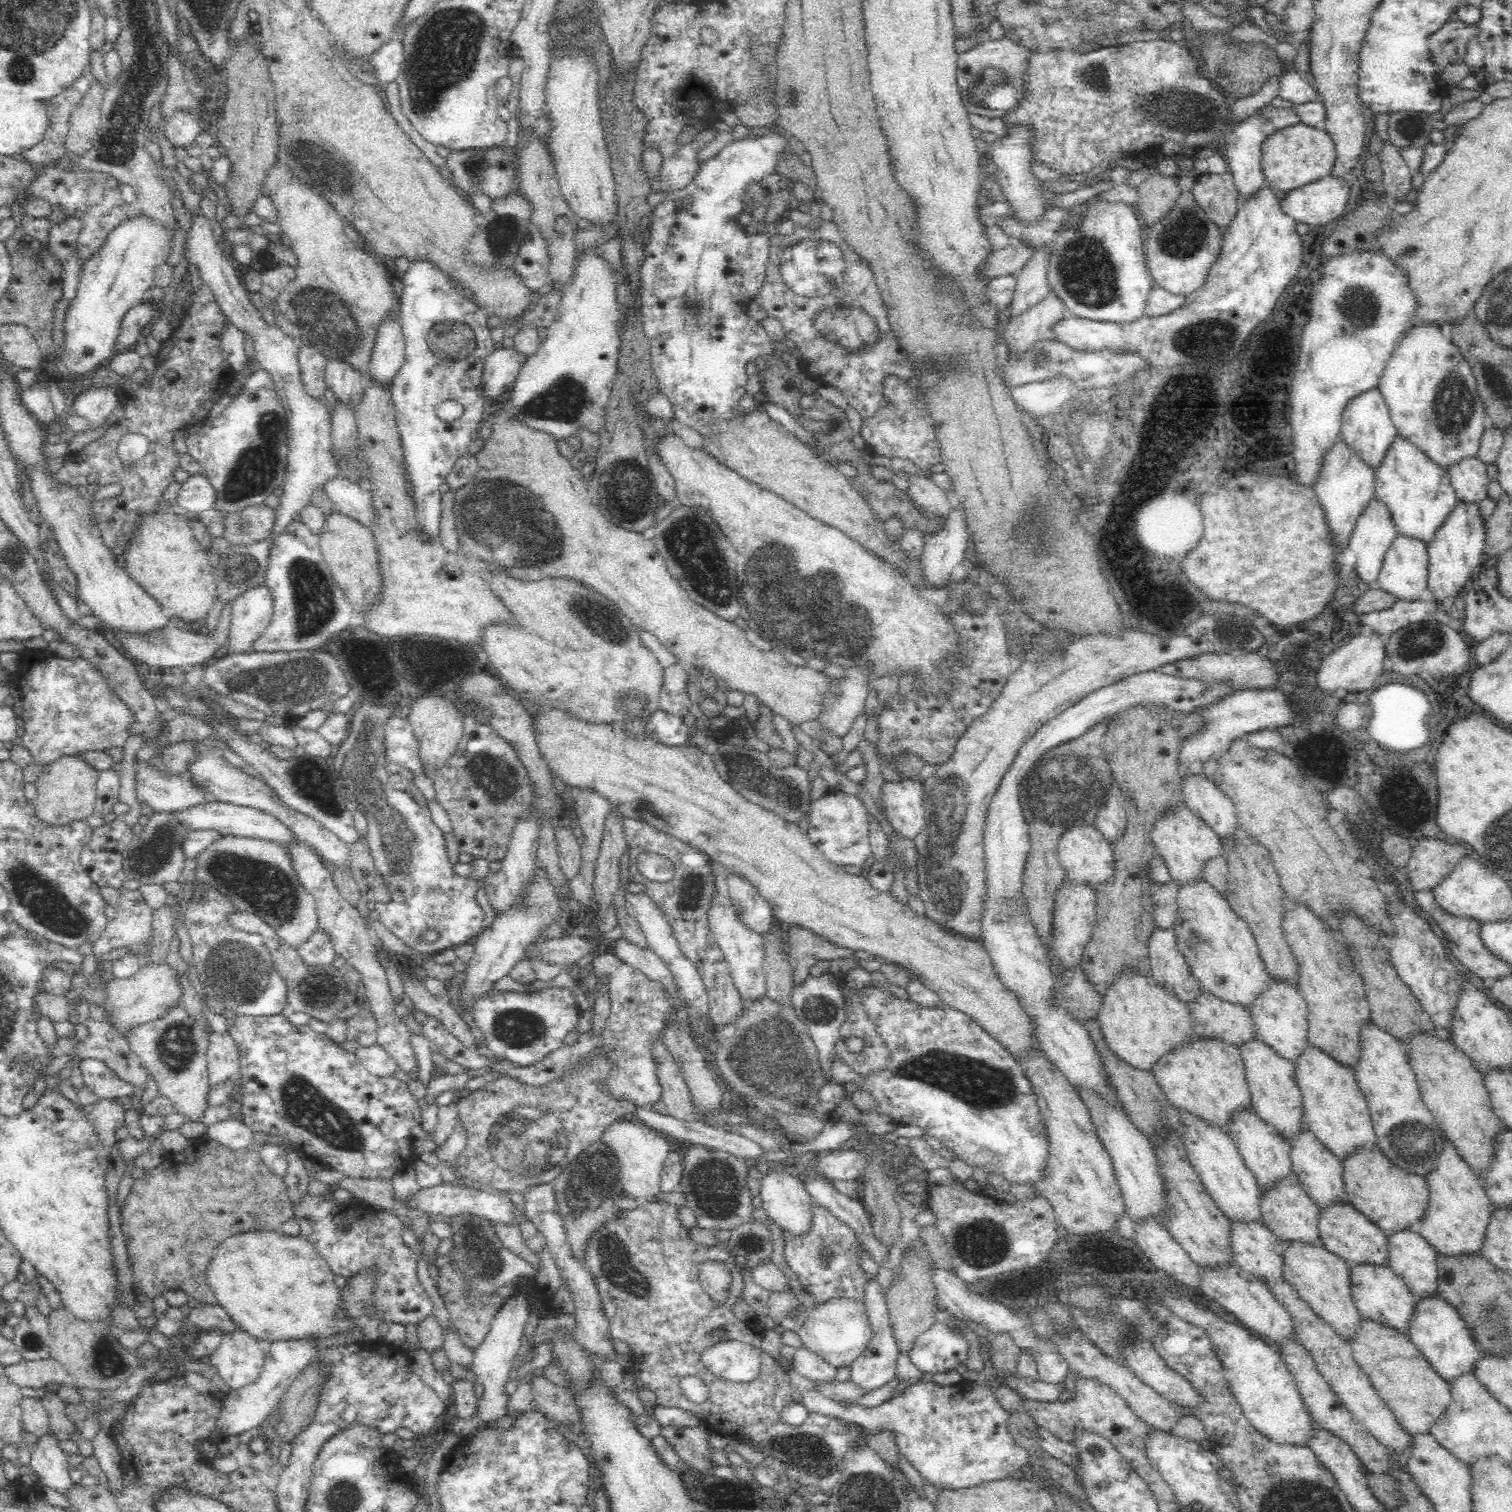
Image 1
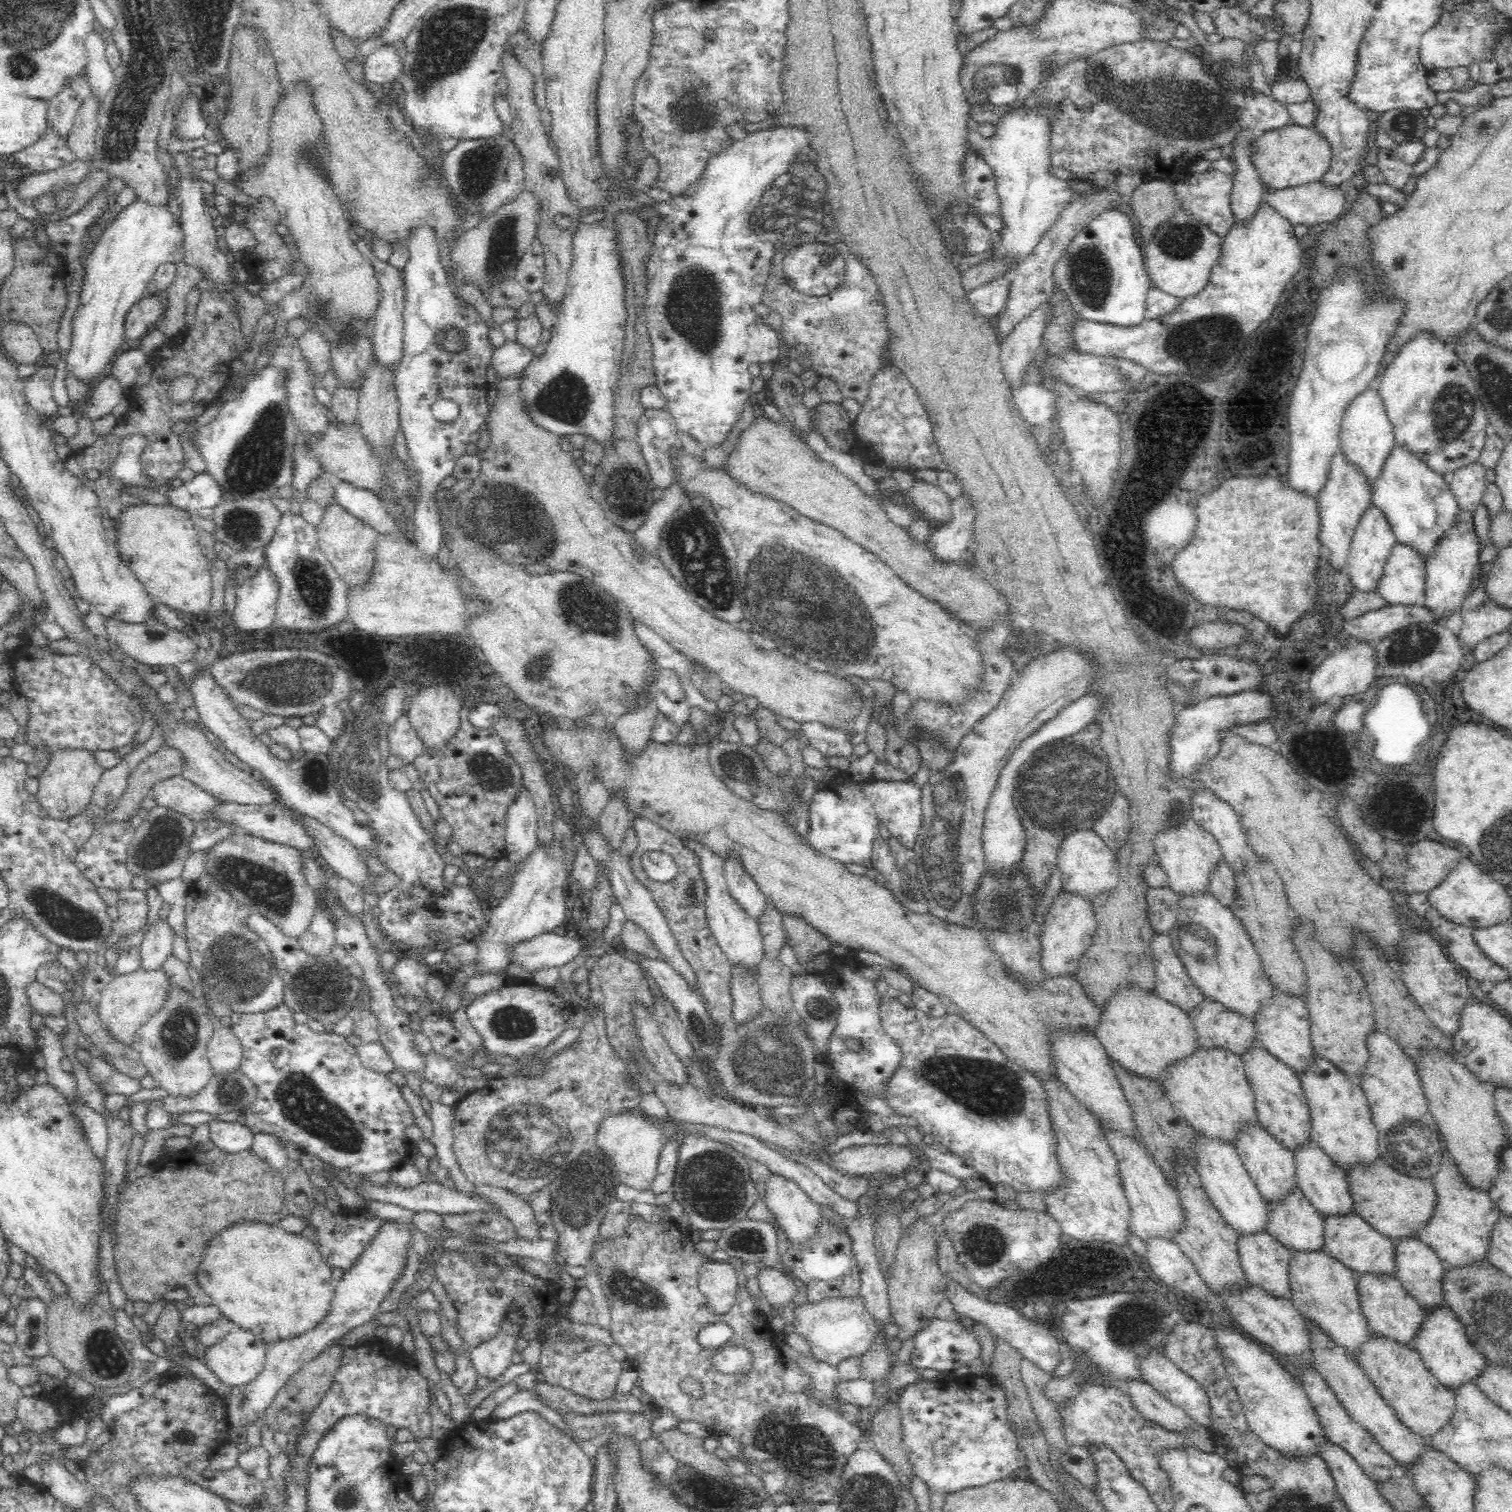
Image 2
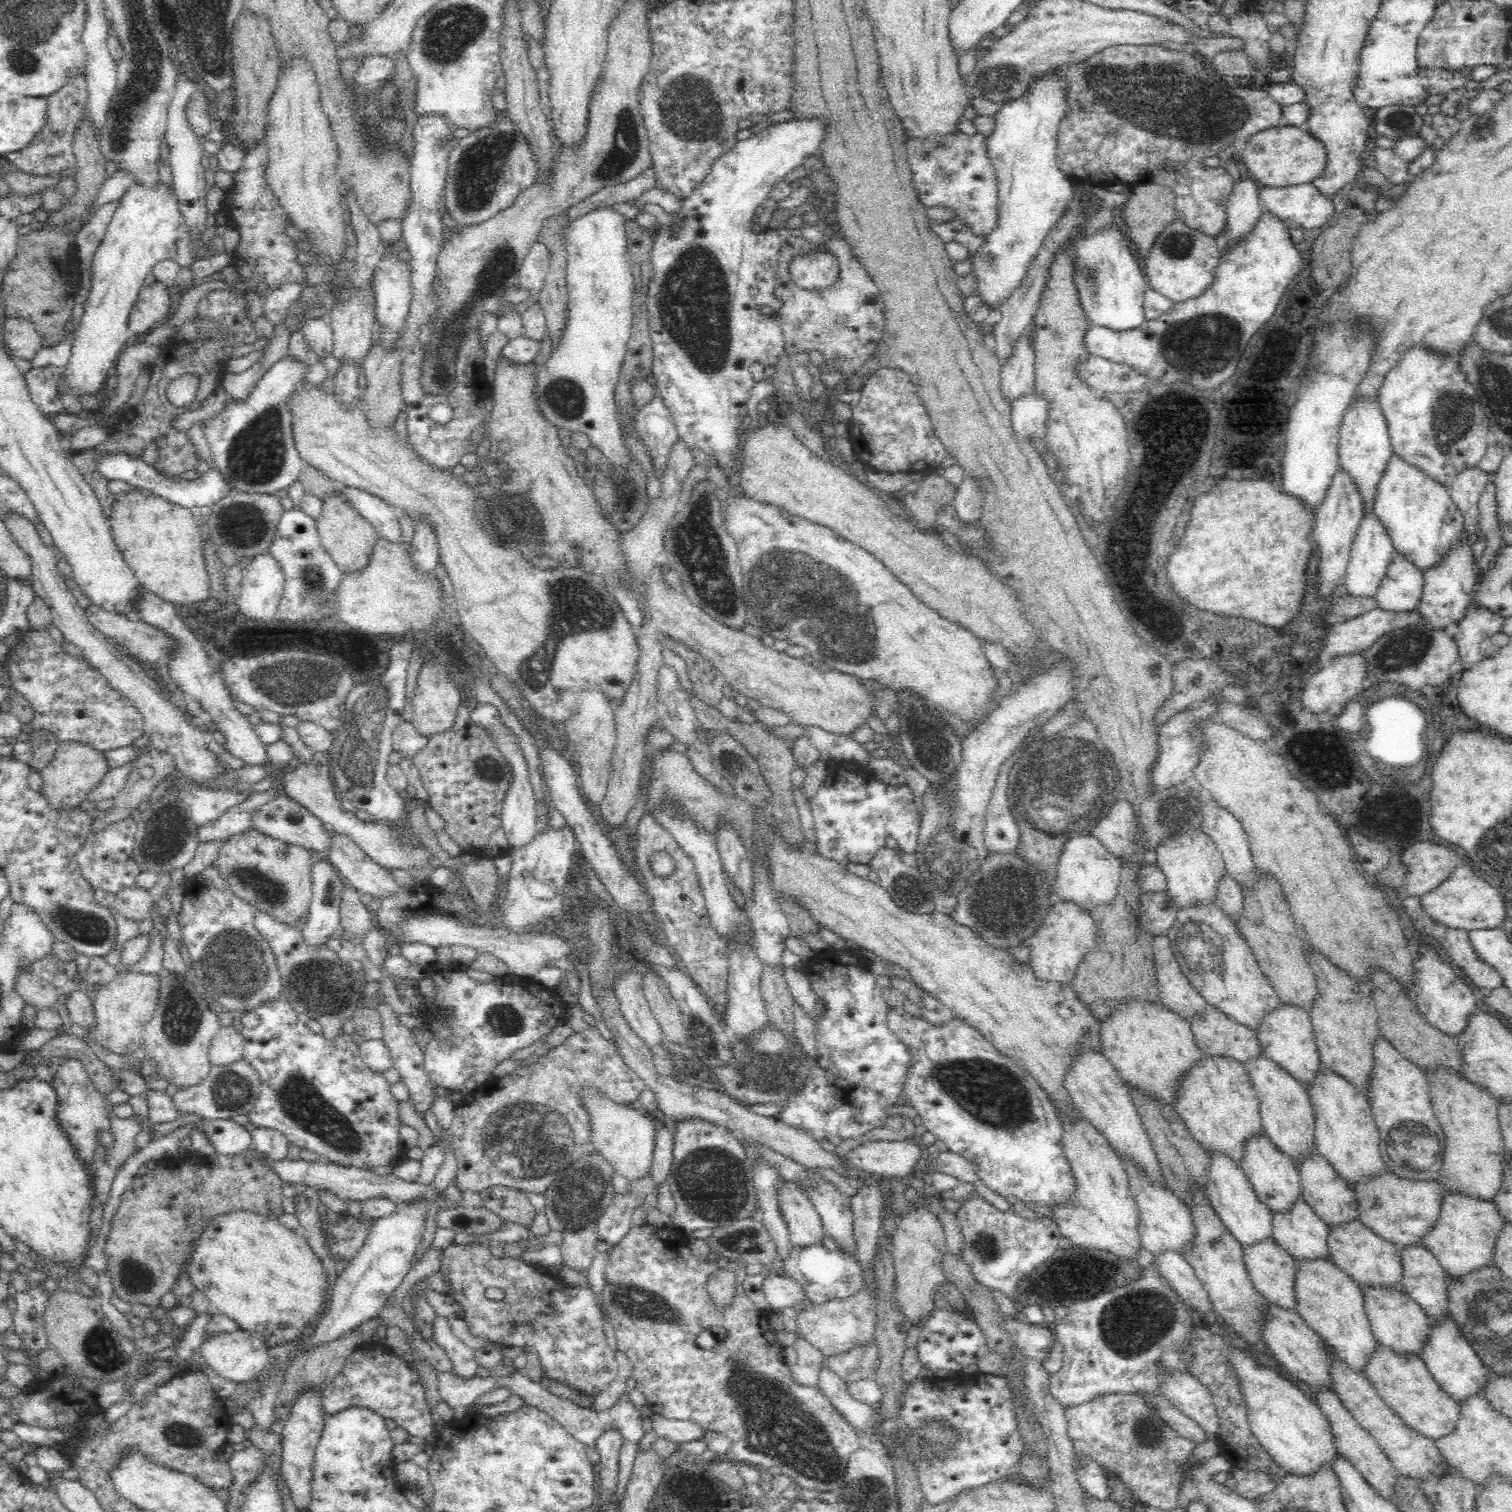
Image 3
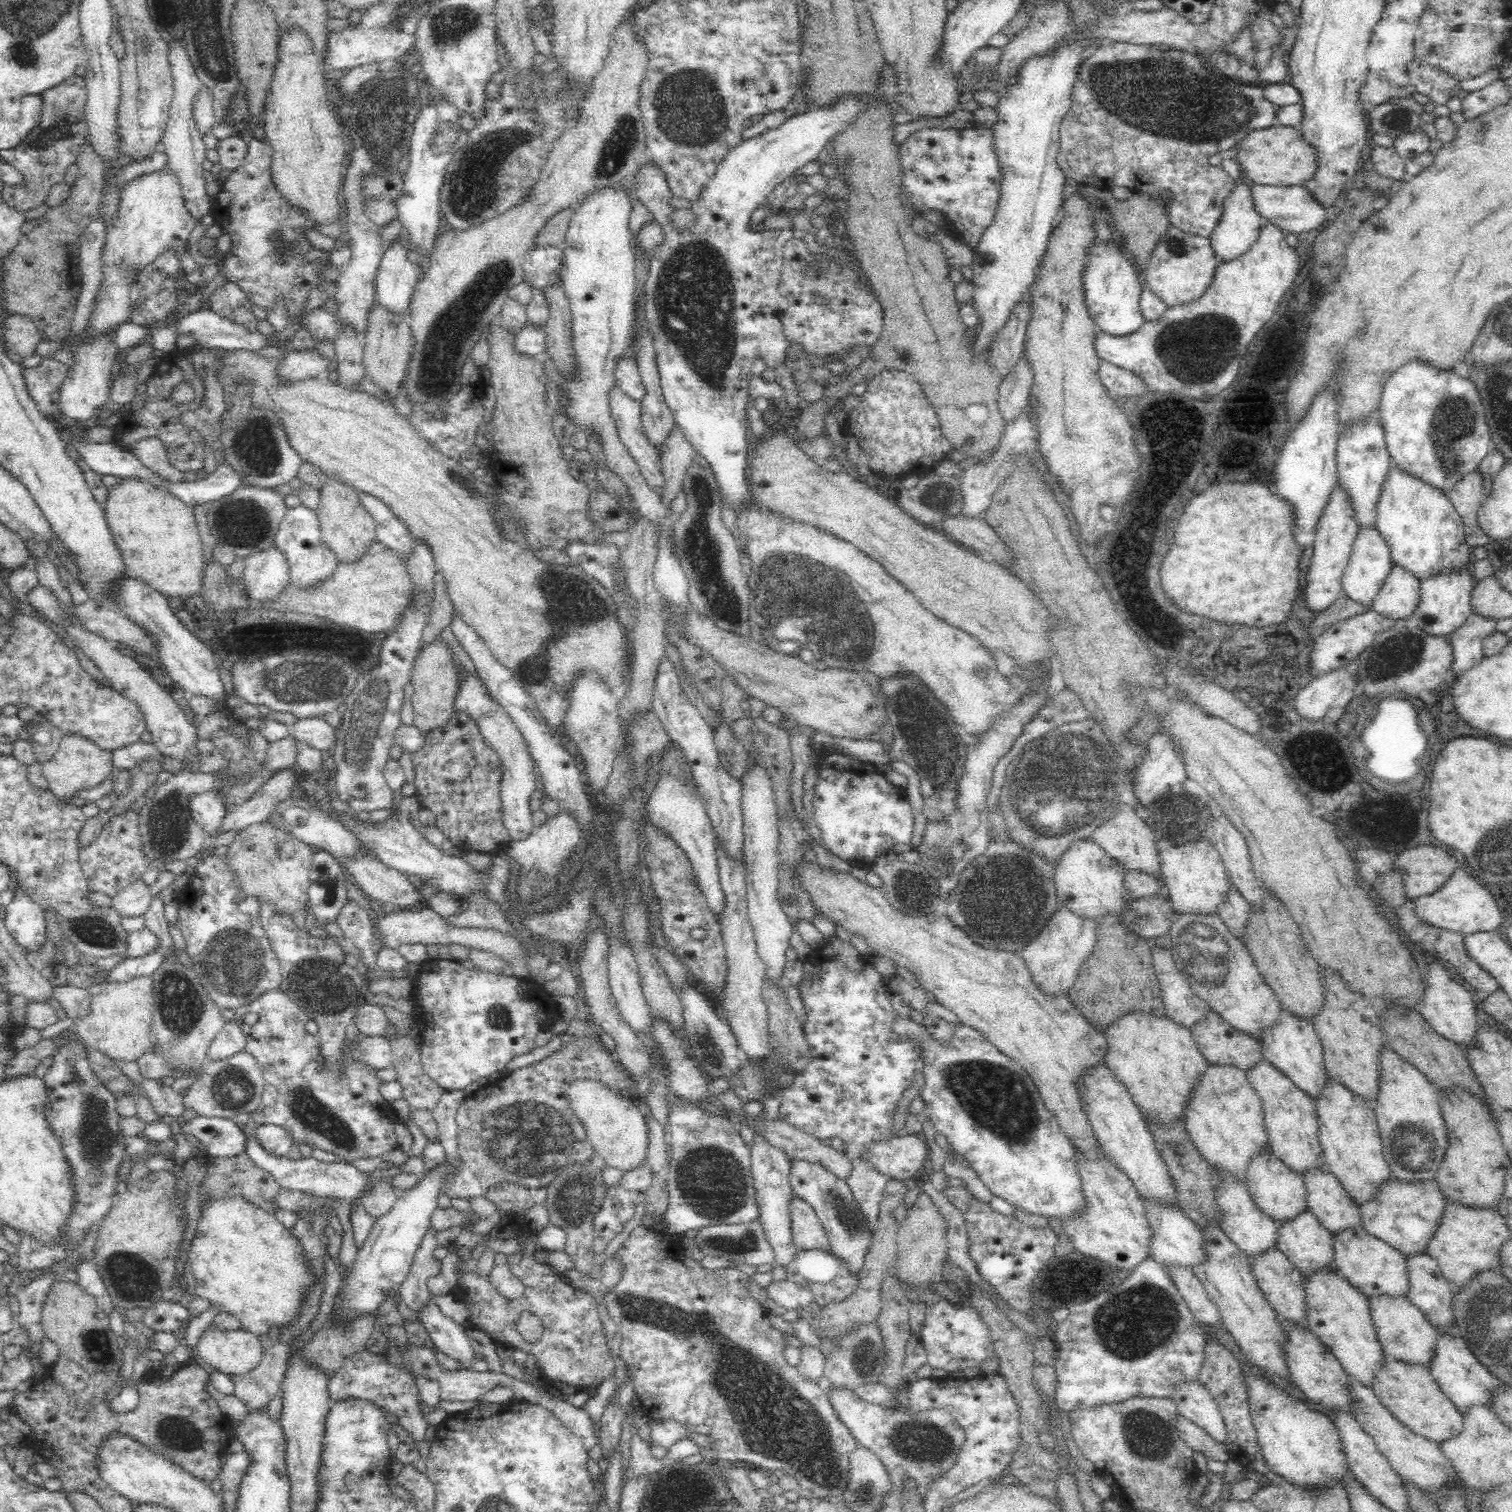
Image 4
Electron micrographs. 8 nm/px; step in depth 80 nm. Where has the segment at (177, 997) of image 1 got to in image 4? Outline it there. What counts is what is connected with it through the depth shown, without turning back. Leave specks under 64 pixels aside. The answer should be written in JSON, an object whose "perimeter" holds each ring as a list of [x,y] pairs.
{"perimeter":[[[134,976],[131,977],[130,980],[124,981],[109,981],[107,984],[102,985],[100,988],[100,992],[98,994],[91,996],[91,1004],[90,1004],[90,1013],[88,1014],[88,1018],[74,1018],[74,1030],[81,1036],[81,1039],[85,1043],[85,1045],[92,1046],[96,1048],[99,1052],[102,1052],[104,1055],[108,1056],[110,1059],[114,1059],[115,1061],[124,1061],[124,1062],[134,1062],[140,1059],[143,1055],[146,1054],[149,1043],[149,1024],[153,1019],[153,1006],[154,1006],[154,982],[151,976]]]}

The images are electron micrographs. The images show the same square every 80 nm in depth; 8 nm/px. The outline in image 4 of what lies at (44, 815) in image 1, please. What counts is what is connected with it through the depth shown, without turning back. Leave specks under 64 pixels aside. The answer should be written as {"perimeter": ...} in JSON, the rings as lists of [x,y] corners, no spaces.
{"perimeter":[[[64,735],[54,758],[44,763],[41,769],[44,778],[46,778],[47,791],[54,795],[59,803],[68,804],[72,798],[78,796],[78,792],[98,786],[113,772],[114,766],[111,751],[102,750],[81,736]]]}

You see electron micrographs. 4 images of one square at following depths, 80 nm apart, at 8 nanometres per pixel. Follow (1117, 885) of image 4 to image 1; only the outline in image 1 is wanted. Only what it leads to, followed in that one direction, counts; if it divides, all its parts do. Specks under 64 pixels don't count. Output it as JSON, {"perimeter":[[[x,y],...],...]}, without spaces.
{"perimeter":[[[1080,823],[1068,827],[1058,841],[1058,860],[1064,867],[1065,878],[1072,881],[1090,881],[1096,887],[1112,878],[1115,871],[1114,851],[1111,842],[1100,832],[1095,823]]]}

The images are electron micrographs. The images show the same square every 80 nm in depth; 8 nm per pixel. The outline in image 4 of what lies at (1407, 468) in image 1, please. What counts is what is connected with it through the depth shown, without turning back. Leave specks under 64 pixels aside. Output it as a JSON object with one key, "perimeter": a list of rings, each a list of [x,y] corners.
{"perimeter":[[[1391,462],[1382,481],[1375,525],[1392,551],[1393,563],[1401,564],[1418,579],[1473,562],[1465,539],[1464,521],[1449,500],[1448,493]]]}

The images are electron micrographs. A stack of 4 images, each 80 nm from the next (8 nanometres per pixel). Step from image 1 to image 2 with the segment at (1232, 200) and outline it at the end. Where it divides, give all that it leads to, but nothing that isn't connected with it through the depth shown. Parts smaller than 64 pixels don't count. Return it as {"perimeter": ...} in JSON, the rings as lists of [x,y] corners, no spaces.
{"perimeter":[[[1147,38],[1124,44],[1117,44],[1116,46],[1109,46],[1086,58],[1068,59],[1063,63],[1058,63],[1058,61],[1056,61],[1055,63],[1046,64],[1041,72],[1039,72],[1039,84],[1035,86],[1035,89],[1032,90],[1031,94],[1023,101],[1020,107],[1026,112],[1045,110],[1047,131],[1049,131],[1047,134],[1047,153],[1049,154],[1051,166],[1058,166],[1076,175],[1088,175],[1098,170],[1107,169],[1115,175],[1143,173],[1145,177],[1148,175],[1156,178],[1164,177],[1168,179],[1169,184],[1172,184],[1174,189],[1176,189],[1176,196],[1178,197],[1177,204],[1184,204],[1188,207],[1194,215],[1202,219],[1202,223],[1210,225],[1210,228],[1213,228],[1214,232],[1217,232],[1220,237],[1226,235],[1235,223],[1234,218],[1236,218],[1236,215],[1234,215],[1232,201],[1230,201],[1234,177],[1214,168],[1200,173],[1192,173],[1189,171],[1189,167],[1199,160],[1206,150],[1210,150],[1214,147],[1228,147],[1231,138],[1234,136],[1235,132],[1238,132],[1238,129],[1252,127],[1254,132],[1260,135],[1292,124],[1292,117],[1290,117],[1290,113],[1284,104],[1275,99],[1272,100],[1263,94],[1247,96],[1244,93],[1236,93],[1234,90],[1230,90],[1230,88],[1226,87],[1219,79],[1216,79],[1216,76],[1211,75],[1210,72],[1202,68],[1200,59],[1197,54],[1195,54],[1195,51],[1174,48],[1174,46],[1168,44],[1168,41],[1154,41]]]}

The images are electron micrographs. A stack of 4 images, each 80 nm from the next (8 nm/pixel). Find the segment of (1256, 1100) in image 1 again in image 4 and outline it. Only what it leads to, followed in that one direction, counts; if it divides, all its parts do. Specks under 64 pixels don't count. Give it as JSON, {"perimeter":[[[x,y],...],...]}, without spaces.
{"perimeter":[[[1266,1059],[1254,1063],[1245,1073],[1261,1100],[1265,1131],[1272,1152],[1300,1174],[1308,1167],[1321,1164],[1321,1148],[1317,1137],[1319,1126],[1314,1099]]]}

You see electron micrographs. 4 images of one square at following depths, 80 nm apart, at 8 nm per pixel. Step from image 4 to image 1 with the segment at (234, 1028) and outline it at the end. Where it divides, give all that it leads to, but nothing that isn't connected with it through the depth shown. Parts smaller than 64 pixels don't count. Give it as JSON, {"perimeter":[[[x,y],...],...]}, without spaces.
{"perimeter":[[[212,1032],[207,1045],[208,1082],[211,1088],[218,1088],[230,1078],[237,1077],[240,1056],[228,1032]]]}

